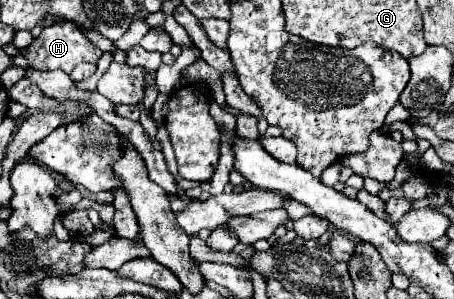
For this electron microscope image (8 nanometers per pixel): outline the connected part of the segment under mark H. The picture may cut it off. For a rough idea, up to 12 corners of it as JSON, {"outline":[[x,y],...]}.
{"outline":[[71,21],[45,27],[27,47],[33,69],[71,73],[97,49]]}

